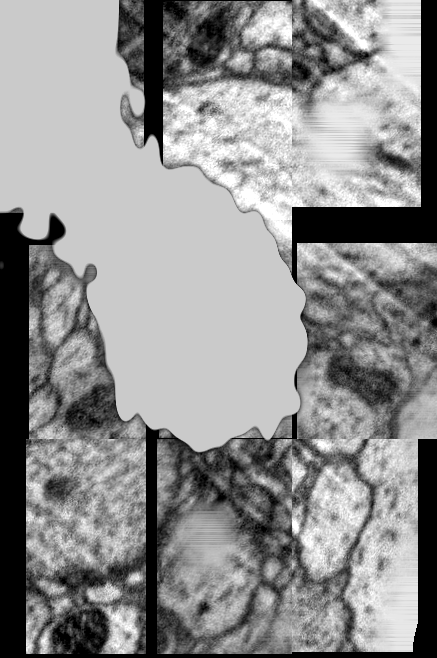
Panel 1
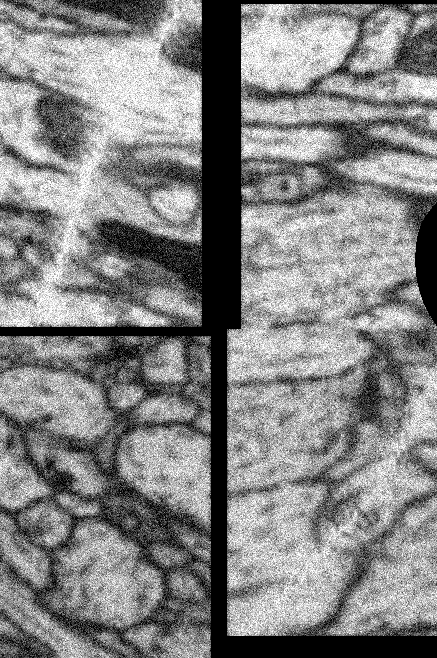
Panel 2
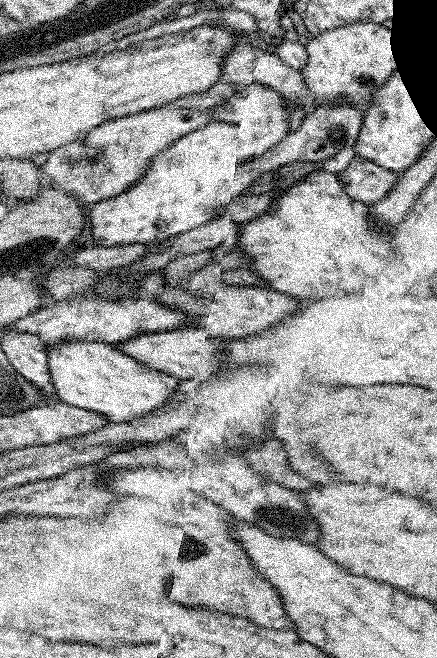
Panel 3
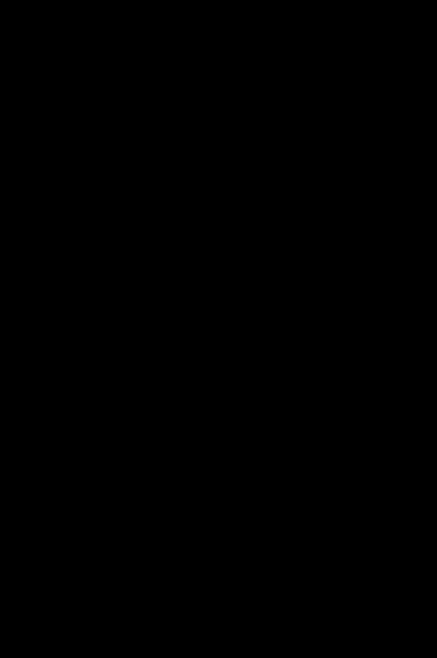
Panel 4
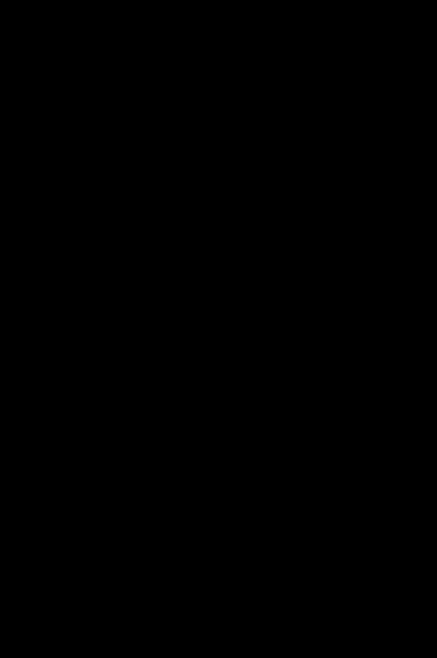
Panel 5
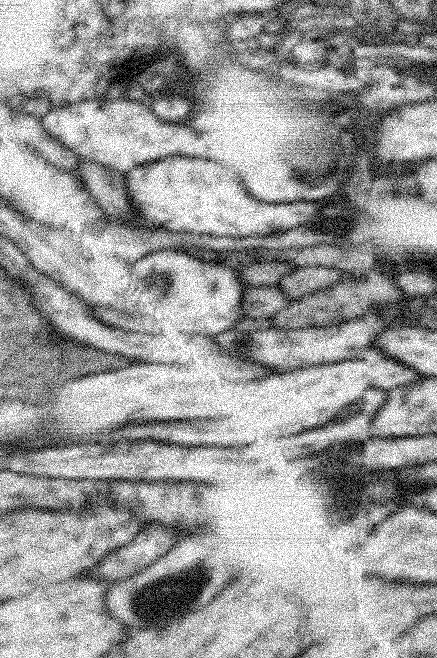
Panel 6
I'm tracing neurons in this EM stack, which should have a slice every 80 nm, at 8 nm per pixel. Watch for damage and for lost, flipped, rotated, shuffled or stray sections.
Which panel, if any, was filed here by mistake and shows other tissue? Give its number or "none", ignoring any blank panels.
1

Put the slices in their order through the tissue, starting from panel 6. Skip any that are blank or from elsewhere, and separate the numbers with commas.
6, 2, 3

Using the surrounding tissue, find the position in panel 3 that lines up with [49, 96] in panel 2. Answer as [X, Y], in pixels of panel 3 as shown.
[98, 128]

